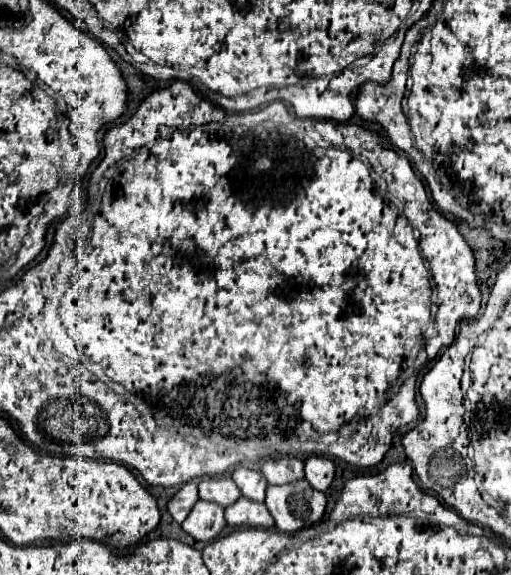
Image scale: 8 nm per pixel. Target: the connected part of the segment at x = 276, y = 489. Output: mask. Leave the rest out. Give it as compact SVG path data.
M306 481L288 485L268 485L266 507L282 533L296 533L322 521L326 495L312 489Z

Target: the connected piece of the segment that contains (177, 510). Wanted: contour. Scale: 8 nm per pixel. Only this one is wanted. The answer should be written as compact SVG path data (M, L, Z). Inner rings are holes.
M194 481L184 483L182 489L180 489L180 491L170 499L170 503L168 503L168 511L170 511L172 519L174 519L176 523L182 523L182 521L188 517L188 513L192 511L192 507L196 505L198 499L200 499L200 497L198 497L198 485L196 485Z

